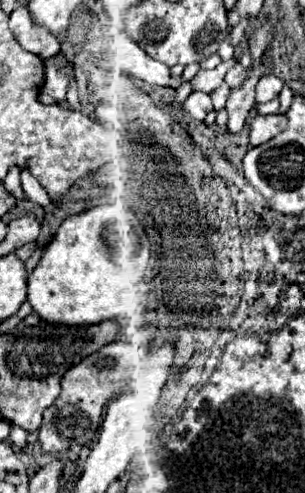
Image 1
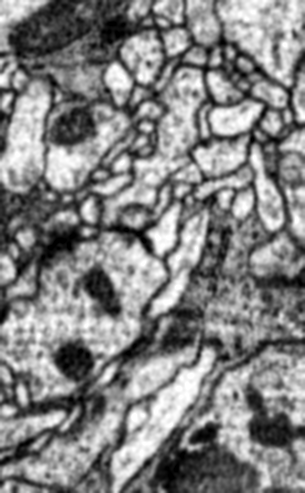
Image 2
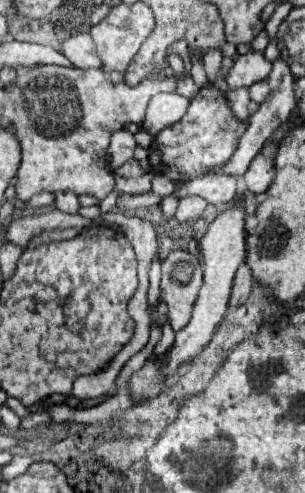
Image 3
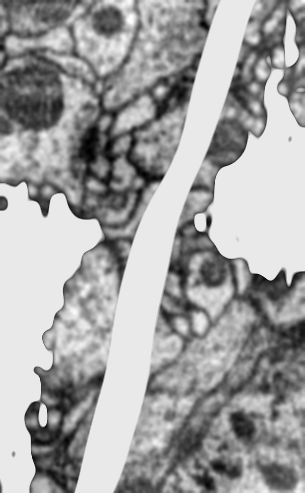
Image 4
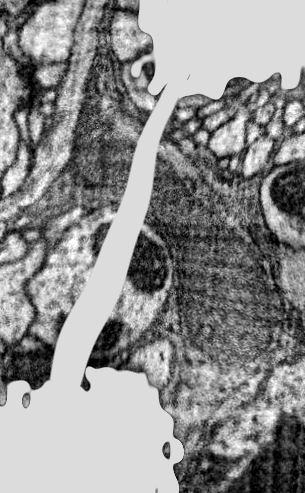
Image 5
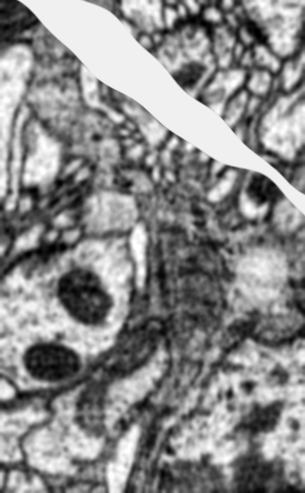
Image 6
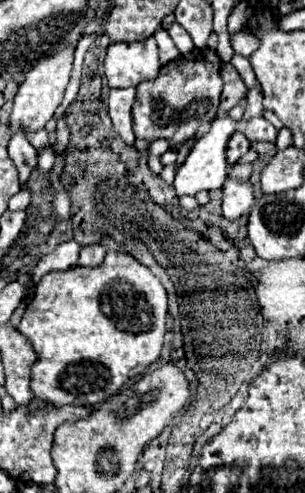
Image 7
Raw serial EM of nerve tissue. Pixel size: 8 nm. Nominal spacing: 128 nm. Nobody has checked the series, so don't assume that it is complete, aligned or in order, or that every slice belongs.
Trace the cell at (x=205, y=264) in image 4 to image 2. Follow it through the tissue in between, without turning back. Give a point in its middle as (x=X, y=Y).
(x=65, y=461)

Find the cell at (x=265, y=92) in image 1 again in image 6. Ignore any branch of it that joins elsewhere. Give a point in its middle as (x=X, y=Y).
(x=261, y=82)

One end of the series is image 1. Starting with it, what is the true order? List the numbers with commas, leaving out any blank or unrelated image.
1, 5, 7, 6, 2, 3, 4

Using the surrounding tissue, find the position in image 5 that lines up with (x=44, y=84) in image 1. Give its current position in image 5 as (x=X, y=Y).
(x=44, y=98)

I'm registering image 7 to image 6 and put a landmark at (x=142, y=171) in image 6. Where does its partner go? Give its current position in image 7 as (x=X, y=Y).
(x=153, y=203)

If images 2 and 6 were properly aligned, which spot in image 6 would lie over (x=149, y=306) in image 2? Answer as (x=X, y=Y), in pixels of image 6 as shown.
(x=121, y=311)

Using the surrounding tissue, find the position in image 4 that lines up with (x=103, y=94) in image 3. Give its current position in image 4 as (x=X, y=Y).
(x=88, y=89)

